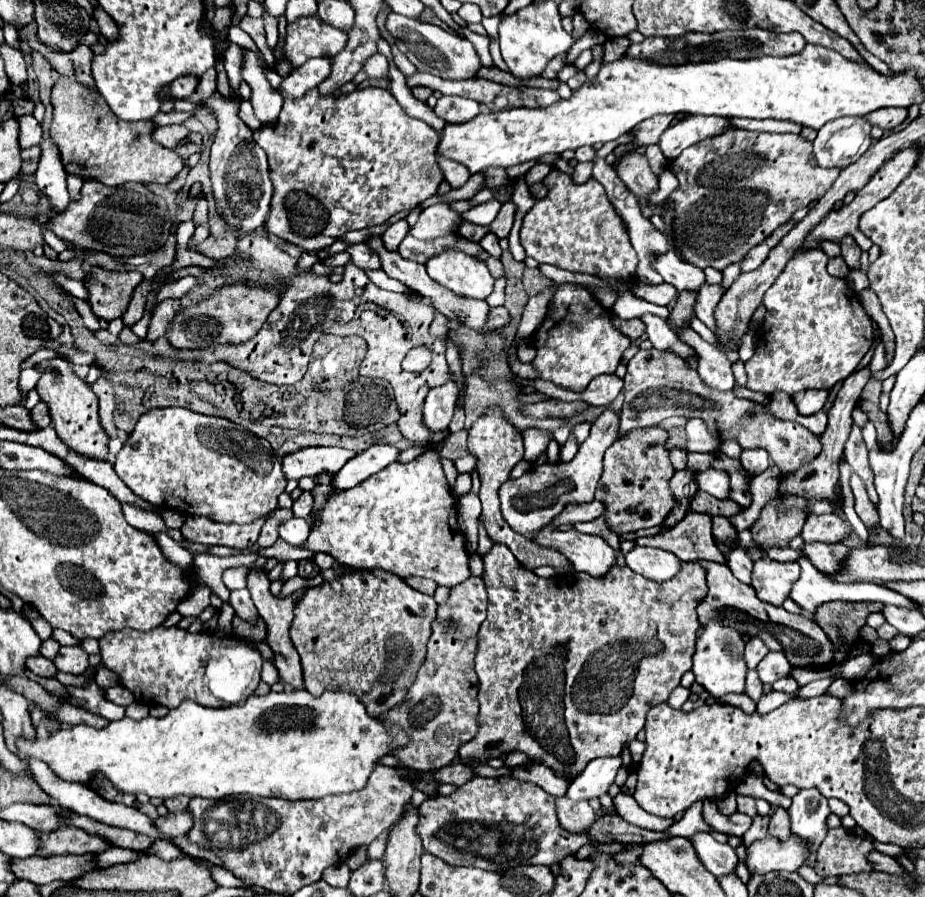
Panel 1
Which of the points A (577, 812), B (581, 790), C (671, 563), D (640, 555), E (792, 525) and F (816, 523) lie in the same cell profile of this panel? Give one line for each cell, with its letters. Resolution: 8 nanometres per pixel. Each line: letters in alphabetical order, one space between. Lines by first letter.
A
B
C D
E
F

